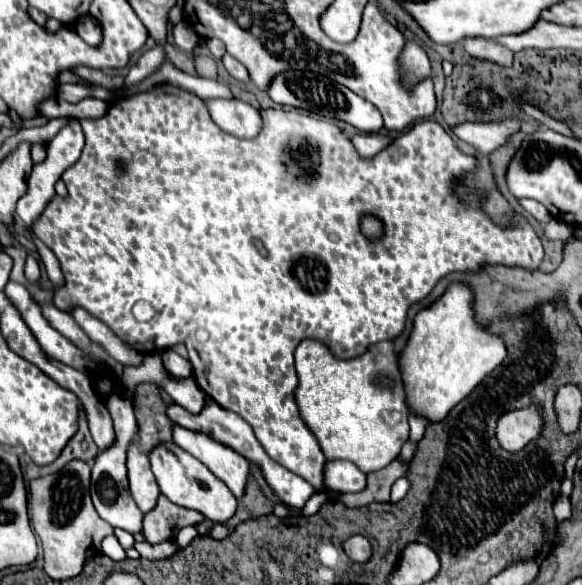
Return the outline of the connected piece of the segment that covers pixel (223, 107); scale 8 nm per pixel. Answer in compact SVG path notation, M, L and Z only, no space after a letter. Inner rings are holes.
M208 99L206 105L212 113L214 123L230 135L236 135L240 139L252 139L262 131L262 113L250 103L238 99Z

